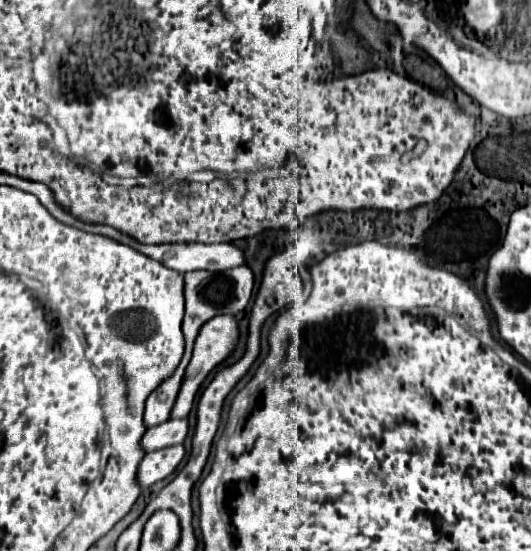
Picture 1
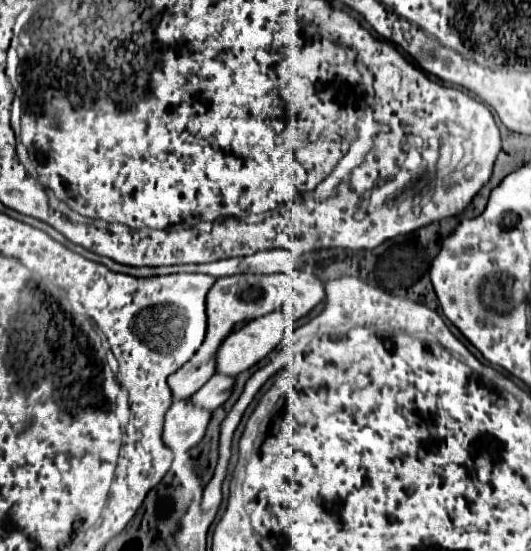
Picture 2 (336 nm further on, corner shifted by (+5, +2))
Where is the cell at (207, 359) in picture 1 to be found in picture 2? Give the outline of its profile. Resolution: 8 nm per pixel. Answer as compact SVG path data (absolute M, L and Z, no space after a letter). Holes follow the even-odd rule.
M272 312L268 316L260 316L254 318L250 322L246 322L242 328L230 332L226 336L226 340L222 340L218 352L216 352L216 374L224 374L224 376L236 376L248 368L252 368L256 362L260 362L264 356L268 356L278 342L282 340L282 336L286 334L290 324L290 318L284 312Z

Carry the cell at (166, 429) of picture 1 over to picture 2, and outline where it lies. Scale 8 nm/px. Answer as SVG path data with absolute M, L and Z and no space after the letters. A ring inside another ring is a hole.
M214 374L190 400L198 408L216 410L220 404L224 404L228 400L230 390L232 390L232 384L234 384L234 378Z

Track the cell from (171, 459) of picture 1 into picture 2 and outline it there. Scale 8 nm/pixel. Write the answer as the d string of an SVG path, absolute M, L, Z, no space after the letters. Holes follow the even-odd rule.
M174 400L172 408L166 412L162 440L177 454L177 460L188 456L188 450L202 440L210 414L208 410L190 406L188 400Z

